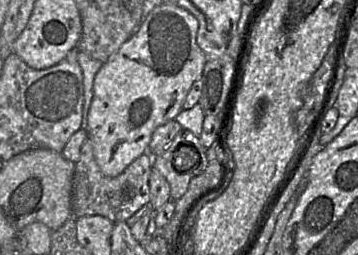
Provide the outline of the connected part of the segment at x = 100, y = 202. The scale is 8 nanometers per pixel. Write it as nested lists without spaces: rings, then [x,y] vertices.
[[[89,138],[81,146],[80,157],[75,164],[72,180],[71,209],[75,217],[101,215],[112,223],[126,221],[142,206],[149,203],[149,175],[152,153],[145,150],[116,177],[107,177],[96,163]]]

